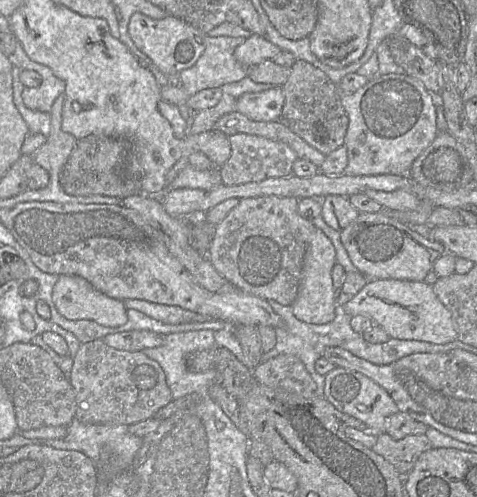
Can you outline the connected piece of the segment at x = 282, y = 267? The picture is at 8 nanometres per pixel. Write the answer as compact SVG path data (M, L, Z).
M260 196L241 199L238 206L231 210L231 212L226 216L226 218L216 226L216 233L212 240L207 257L209 258L217 272L234 287L242 290L243 292L265 300L275 300L281 305L292 305L298 295L306 249L308 247L311 237L316 230L316 227L312 223L312 221L303 218L298 213L298 202L299 199L294 197L277 196Z

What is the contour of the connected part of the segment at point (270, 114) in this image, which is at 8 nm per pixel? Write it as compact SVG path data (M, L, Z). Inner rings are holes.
M282 87L242 94L236 104L237 112L253 121L272 122L279 119L285 96Z

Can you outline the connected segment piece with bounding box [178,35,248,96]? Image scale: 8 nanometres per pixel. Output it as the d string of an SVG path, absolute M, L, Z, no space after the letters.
M205 35L205 50L196 63L178 73L180 85L189 96L197 92L237 82L248 74L234 57L235 49L246 38Z

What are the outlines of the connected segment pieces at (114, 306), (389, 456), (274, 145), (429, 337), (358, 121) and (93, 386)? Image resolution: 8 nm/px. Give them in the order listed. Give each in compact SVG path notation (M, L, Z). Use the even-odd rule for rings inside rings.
M59 275L52 300L59 313L69 320L87 319L118 327L128 319L123 301L108 297L79 276Z
M381 432L372 451L392 464L401 475L407 475L418 458L431 448L432 443L425 434L394 440L385 432Z
M245 133L234 134L229 137L229 140L231 155L225 164L219 168L222 184L236 186L293 174L293 163L298 157L287 144Z
M384 279L368 280L368 283L344 306L355 316L369 316L390 338L447 344L457 339L457 332L450 311L442 304L427 282Z
M406 73L377 74L352 94L341 94L349 125L344 140L348 164L343 174L350 176L409 176L416 158L435 139L437 98L421 81Z
M96 339L81 343L73 360L70 382L76 396L75 418L82 423L130 426L153 417L174 400L163 369L142 351L117 350Z

